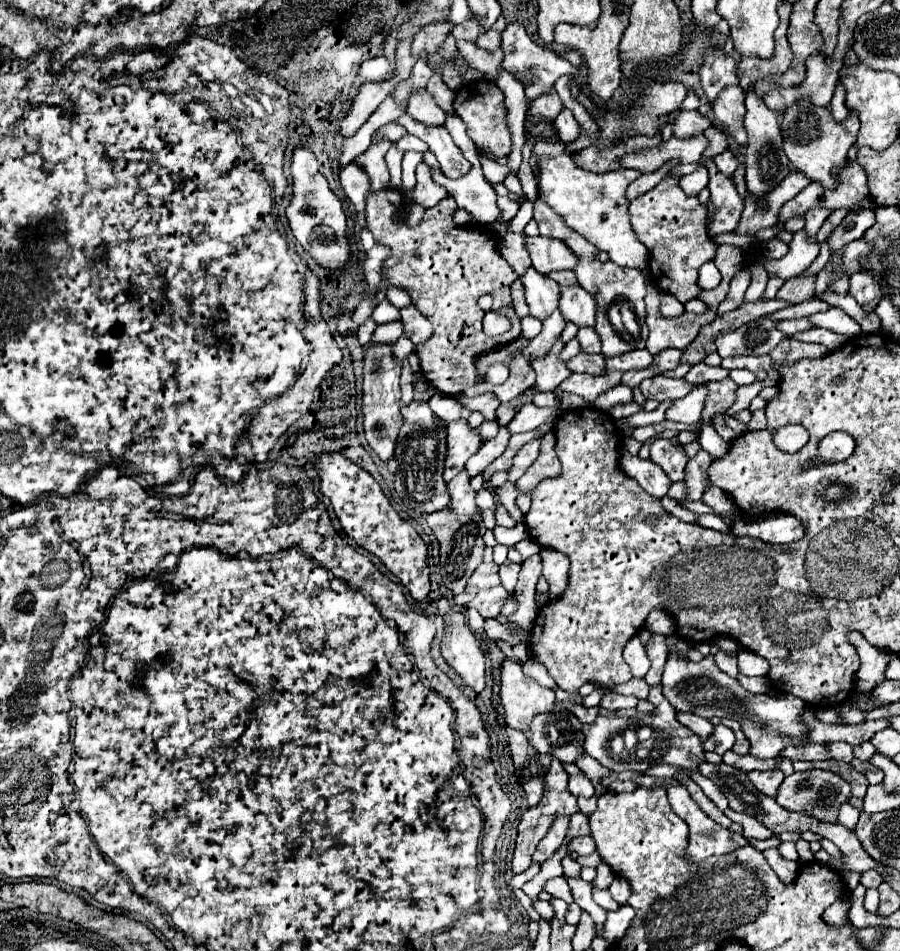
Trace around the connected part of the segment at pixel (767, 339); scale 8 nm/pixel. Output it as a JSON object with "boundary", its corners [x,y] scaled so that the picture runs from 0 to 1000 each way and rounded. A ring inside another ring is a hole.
{"boundary":[[[843,334],[821,343],[814,349],[797,353],[794,364],[801,376],[808,374],[850,374],[854,372],[868,358],[870,349],[863,347],[863,339],[859,334]]]}

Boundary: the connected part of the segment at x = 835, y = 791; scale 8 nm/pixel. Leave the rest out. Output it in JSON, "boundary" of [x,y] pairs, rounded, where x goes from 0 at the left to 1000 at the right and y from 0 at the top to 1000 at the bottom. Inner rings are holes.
{"boundary":[[[899,810],[899,812],[881,812],[879,816],[874,816],[868,826],[866,833],[861,837],[863,845],[868,845],[870,850],[874,850],[877,854],[888,854],[888,856],[897,856],[908,860],[910,864],[921,864],[928,866],[930,858],[932,858],[932,850],[937,843],[941,843],[946,839],[946,826],[928,812],[917,812],[917,810]]]}

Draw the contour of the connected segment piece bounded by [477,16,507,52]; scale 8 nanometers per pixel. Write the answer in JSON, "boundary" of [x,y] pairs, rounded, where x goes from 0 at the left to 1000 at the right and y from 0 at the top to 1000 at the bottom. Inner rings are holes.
{"boundary":[[[554,17],[554,21],[548,25],[548,29],[541,32],[541,34],[537,34],[537,36],[530,40],[530,48],[532,48],[534,53],[541,53],[541,55],[554,53],[554,50],[557,50],[557,34],[559,34],[561,27],[563,27],[561,19]]]}

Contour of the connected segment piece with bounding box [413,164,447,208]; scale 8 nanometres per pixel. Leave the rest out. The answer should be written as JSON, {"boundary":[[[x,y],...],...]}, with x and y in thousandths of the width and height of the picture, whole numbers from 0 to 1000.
{"boundary":[[[466,172],[463,175],[463,193],[459,198],[459,212],[468,215],[470,219],[483,217],[492,206],[497,206],[494,198],[486,196],[477,183],[477,175],[474,172]]]}

